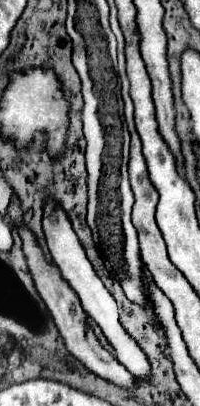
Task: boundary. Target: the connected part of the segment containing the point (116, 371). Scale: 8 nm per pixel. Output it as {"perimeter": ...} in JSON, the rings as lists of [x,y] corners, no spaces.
{"perimeter":[[[21,229],[21,237],[23,237],[23,253],[27,257],[27,263],[29,263],[29,271],[35,279],[35,287],[41,295],[41,299],[45,301],[61,337],[65,339],[65,345],[67,345],[67,351],[77,357],[91,373],[99,375],[101,379],[109,381],[109,383],[115,383],[117,387],[121,389],[135,389],[135,377],[115,359],[115,355],[111,355],[107,349],[103,349],[97,341],[97,337],[93,335],[91,327],[87,325],[87,313],[83,311],[81,303],[79,303],[79,297],[75,295],[75,291],[67,285],[67,281],[61,277],[57,265],[49,265],[45,259],[43,259],[43,253],[35,241],[35,237],[27,231],[27,229]]]}

